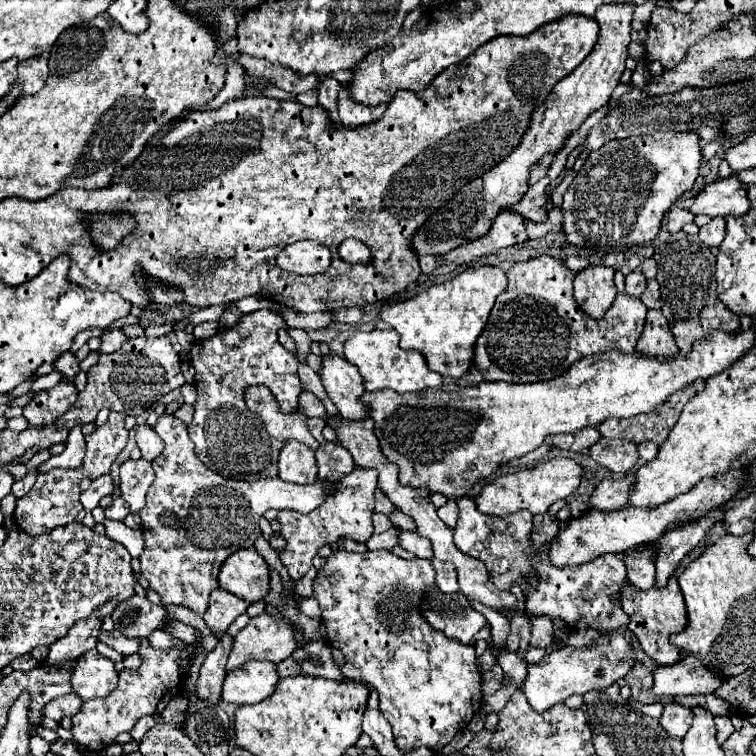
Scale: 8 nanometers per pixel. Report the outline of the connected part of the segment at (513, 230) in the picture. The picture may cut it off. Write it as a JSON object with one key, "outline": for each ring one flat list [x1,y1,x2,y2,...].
{"outline":[[504,209,504,213,498,213,496,221,492,223,492,231,484,235,482,239,470,241,468,245,462,245,460,249,454,249,452,253,440,257,442,263,470,263,482,255,496,253,502,247,520,245,528,239,524,229,524,217,510,213]]}

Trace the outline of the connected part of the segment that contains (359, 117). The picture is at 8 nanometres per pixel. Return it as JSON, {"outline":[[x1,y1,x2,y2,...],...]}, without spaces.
{"outline":[[342,87,340,89,340,97,338,97,338,113,340,113,340,119,344,123,346,129,358,129,362,125,368,125,368,123,374,123,378,121,384,111,388,109,388,105,378,105,378,107,364,107,360,103,354,103,348,89]]}

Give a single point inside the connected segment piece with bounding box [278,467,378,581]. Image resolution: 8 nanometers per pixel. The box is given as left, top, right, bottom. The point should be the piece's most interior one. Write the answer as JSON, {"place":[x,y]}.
{"place":[347,514]}

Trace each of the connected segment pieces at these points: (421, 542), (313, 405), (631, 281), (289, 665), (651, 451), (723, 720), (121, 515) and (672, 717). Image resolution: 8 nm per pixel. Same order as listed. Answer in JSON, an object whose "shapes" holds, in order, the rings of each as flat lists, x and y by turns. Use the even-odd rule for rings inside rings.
{"shapes":[[[400,531,400,533,398,533,398,541,400,541,398,545,400,545,402,549,414,553,414,555,420,557,420,559,432,559,432,557,434,557,430,541,424,539,424,537,420,537,420,535,414,533,414,531]],[[302,391,300,395,300,411,306,415,306,417,320,417,324,421,328,421,328,413,324,409,324,405,320,403,320,399,314,395,314,393,308,393,308,391]],[[630,271,626,275,626,293,632,297,640,297,646,289,646,277,642,275,642,271]],[[288,657,284,663,280,663,280,665,276,665,276,669,278,669,278,675,280,677,292,677,292,675,302,675,302,667,300,667,300,663,298,661,294,661,292,657]],[[644,441,638,445,638,451,640,451,642,461,652,461,658,455,658,443,656,441]],[[714,717,714,723,716,723,716,729,718,729,718,743,722,745,730,737,734,727,730,723,730,717]],[[116,497,116,499,104,509,106,519,112,519,112,521,124,521,128,513,130,513,130,509,128,509,128,505,124,505,124,499,120,499,120,497]],[[670,701,664,707,664,713,662,713,660,723,662,723,662,727,666,729,666,733,670,737,682,739,688,733,690,725,692,725,692,715,694,713,692,713,690,707,684,707,684,705,676,703,676,701]]]}

